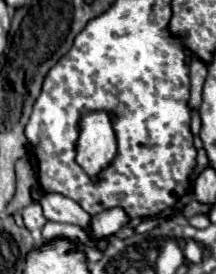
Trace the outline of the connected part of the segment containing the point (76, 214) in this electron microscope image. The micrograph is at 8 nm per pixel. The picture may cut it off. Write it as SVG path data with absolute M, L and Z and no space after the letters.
M42 194L38 202L42 206L46 220L76 224L84 232L88 232L88 234L92 232L90 230L90 214L86 214L74 200L62 196L62 194Z

